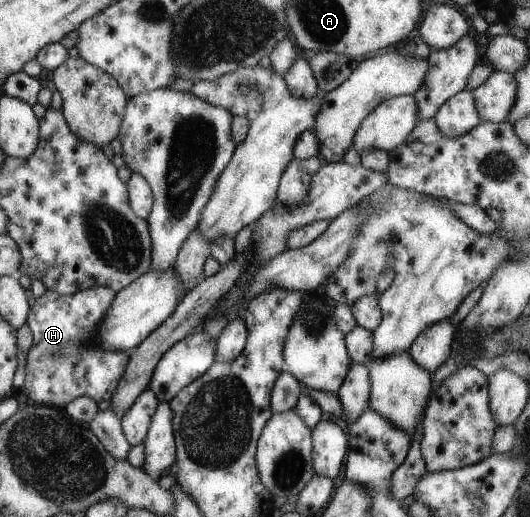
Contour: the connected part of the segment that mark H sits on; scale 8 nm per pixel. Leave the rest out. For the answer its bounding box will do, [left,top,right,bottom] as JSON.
[19,286,129,410]

